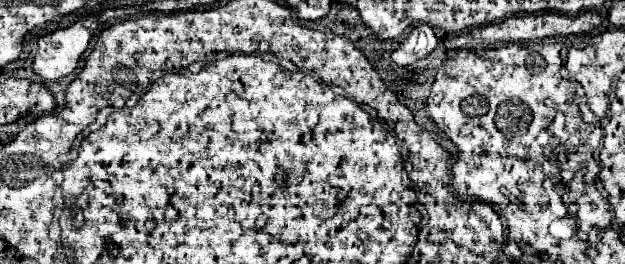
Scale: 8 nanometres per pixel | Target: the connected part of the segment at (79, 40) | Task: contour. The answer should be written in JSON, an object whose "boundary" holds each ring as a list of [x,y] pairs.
{"boundary":[[[76,21],[70,27],[40,37],[32,71],[44,81],[56,81],[70,75],[78,67],[80,55],[88,49],[96,27],[96,23],[86,27],[84,21]]]}

